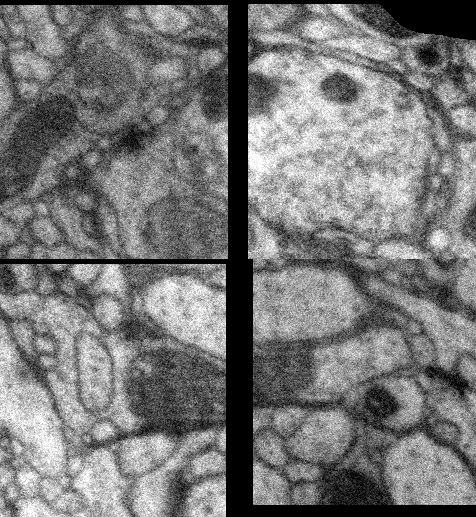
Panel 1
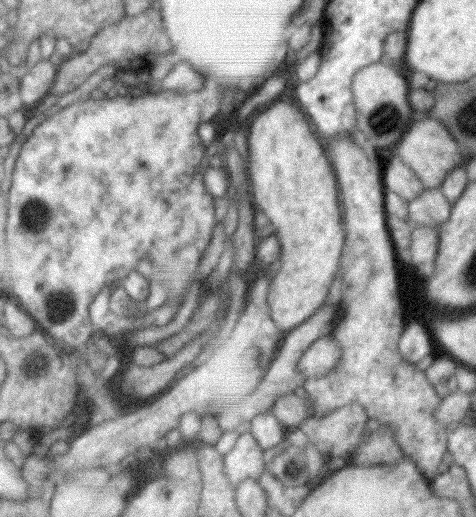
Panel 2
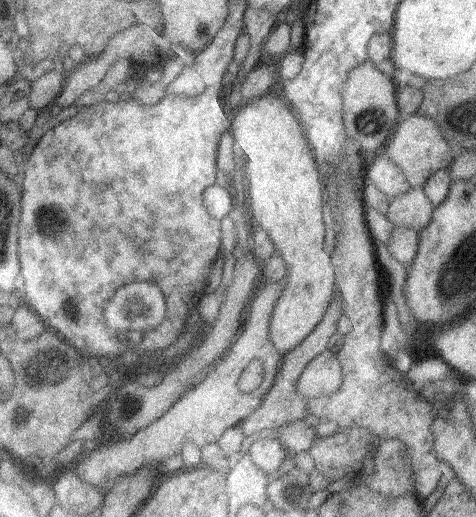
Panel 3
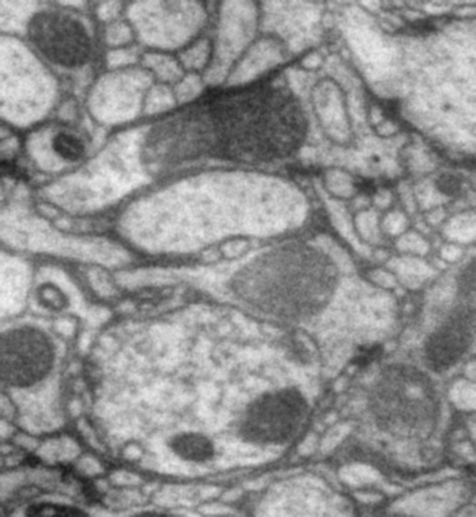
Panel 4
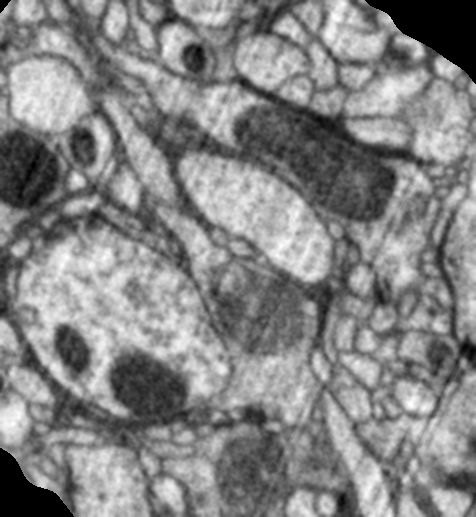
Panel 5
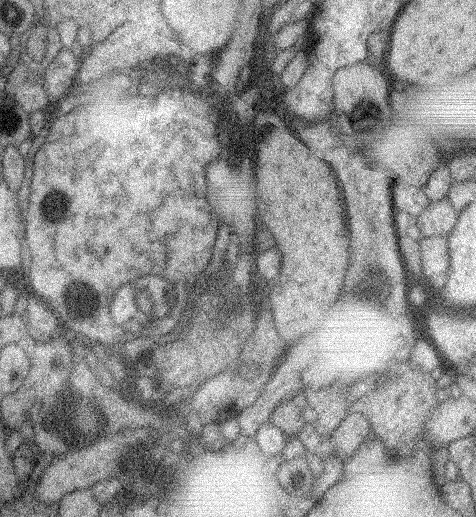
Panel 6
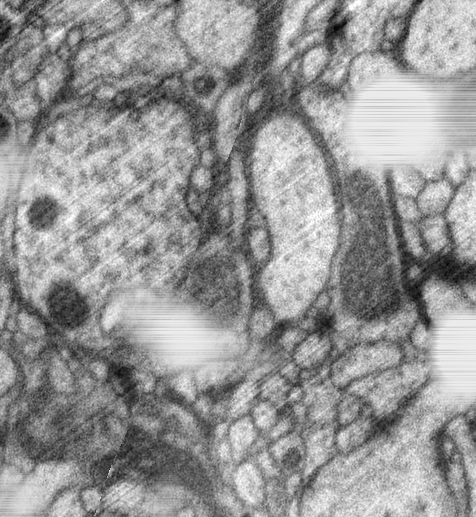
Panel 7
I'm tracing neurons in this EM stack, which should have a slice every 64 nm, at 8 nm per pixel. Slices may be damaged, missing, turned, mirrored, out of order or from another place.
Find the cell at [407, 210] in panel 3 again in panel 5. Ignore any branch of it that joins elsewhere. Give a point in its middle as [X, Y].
[324, 74]

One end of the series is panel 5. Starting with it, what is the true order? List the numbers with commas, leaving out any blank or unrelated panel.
5, 4, 1, 7, 6, 2, 3

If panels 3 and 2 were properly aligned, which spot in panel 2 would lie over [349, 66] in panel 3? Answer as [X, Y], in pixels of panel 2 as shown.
[363, 68]

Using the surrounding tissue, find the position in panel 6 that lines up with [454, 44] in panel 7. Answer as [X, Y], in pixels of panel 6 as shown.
[439, 53]

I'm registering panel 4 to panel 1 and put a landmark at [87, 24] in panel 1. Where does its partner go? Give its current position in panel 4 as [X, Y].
[438, 451]

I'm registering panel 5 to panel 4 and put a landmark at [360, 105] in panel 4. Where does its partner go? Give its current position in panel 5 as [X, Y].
[433, 237]

